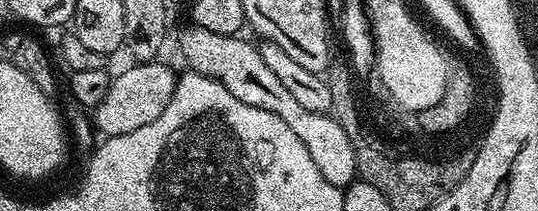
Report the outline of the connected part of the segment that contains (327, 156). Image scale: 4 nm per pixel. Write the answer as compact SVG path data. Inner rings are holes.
M191 24L185 26L180 34L180 50L188 61L189 71L218 80L226 88L226 92L238 96L242 104L274 112L278 120L286 120L286 124L290 124L290 132L294 132L294 136L298 136L298 140L306 144L318 172L322 172L322 176L326 176L330 184L341 188L352 185L357 176L355 150L336 117L331 113L319 114L310 112L310 108L302 108L298 99L283 86L282 80L278 80L278 76L270 72L266 60L262 60L259 45L251 46L244 36L218 36L218 32L209 32L207 28L198 28Z

